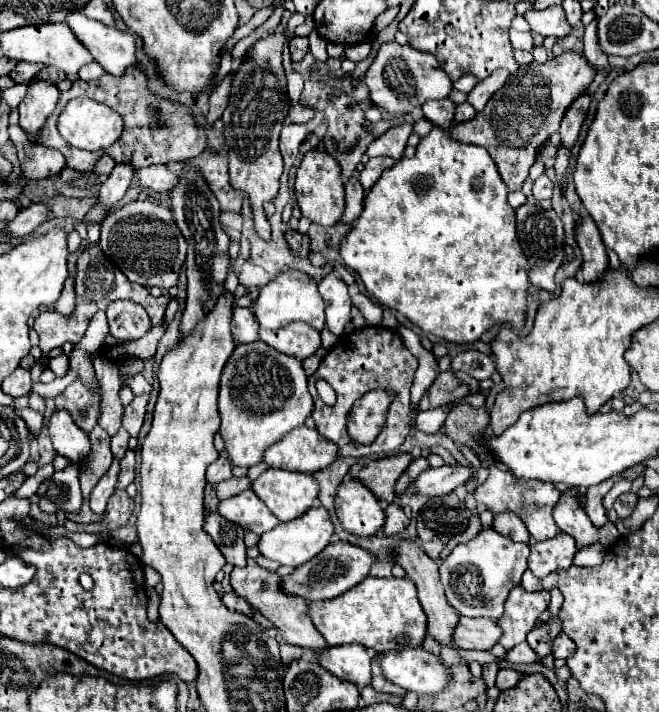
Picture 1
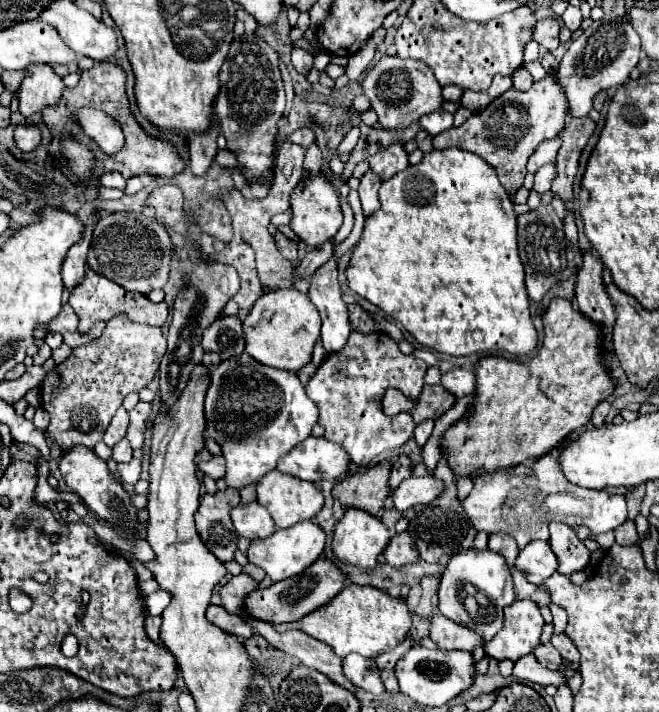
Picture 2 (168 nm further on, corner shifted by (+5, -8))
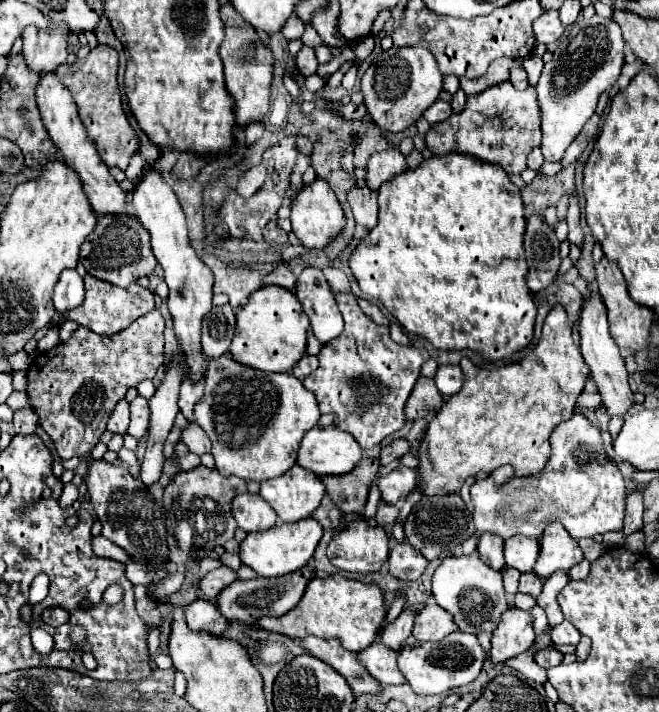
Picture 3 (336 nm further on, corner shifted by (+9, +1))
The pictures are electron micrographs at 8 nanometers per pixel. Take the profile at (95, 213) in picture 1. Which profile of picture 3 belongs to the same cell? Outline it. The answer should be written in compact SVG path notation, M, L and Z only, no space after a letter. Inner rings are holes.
M66 269L60 275L60 281L56 283L54 289L54 297L52 297L54 309L60 313L60 319L64 321L64 313L68 309L78 307L82 301L84 301L84 281L76 271Z

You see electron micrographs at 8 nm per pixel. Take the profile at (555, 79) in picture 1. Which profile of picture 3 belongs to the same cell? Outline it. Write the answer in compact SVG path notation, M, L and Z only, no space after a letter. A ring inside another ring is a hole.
M510 81L498 83L488 87L486 91L472 95L466 99L466 107L462 113L454 113L452 117L448 117L442 123L436 123L430 127L430 131L426 133L426 147L434 153L434 155L446 155L446 153L464 153L464 155L472 155L480 161L486 163L496 163L500 165L506 173L514 173L520 175L526 169L526 159L528 153L540 143L542 133L540 133L540 109L536 109L536 89L528 87L524 91L516 91L512 87Z

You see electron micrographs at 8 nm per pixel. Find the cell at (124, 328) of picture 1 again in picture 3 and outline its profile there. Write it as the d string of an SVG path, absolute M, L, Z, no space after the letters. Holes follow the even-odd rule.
M158 309L138 317L128 329L112 337L78 327L66 343L36 355L28 369L28 399L38 415L38 423L52 437L58 457L88 457L106 431L116 403L124 399L130 387L144 379L154 379L162 365L164 317Z

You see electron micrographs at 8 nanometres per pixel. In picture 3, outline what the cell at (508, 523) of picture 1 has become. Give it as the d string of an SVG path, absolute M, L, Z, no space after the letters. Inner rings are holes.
M484 533L478 537L478 555L486 565L492 565L492 569L500 571L504 567L504 557L502 557L502 549L504 549L504 539Z

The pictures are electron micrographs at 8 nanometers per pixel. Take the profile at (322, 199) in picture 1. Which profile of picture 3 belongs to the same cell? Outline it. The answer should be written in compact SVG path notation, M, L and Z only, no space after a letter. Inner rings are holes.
M316 179L310 185L304 185L302 191L296 195L294 203L292 203L292 231L294 235L300 239L300 243L308 249L324 249L328 247L344 229L346 225L346 217L344 211L336 199L336 195L332 193L332 189L328 189L326 181Z

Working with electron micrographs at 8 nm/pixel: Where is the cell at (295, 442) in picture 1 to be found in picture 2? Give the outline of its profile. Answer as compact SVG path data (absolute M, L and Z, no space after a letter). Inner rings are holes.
M306 438L296 444L278 462L282 474L290 474L314 484L322 480L340 480L350 468L350 458L340 446L326 438Z

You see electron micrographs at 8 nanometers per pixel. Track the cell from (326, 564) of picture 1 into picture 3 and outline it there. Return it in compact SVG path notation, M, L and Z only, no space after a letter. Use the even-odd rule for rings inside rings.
M308 567L300 569L300 573L292 573L292 577L276 577L276 579L254 577L254 579L248 579L248 581L238 579L238 581L230 583L228 587L224 587L214 603L216 603L218 611L224 613L224 617L228 621L238 621L238 623L252 625L264 615L266 617L282 617L284 613L294 609L296 603L302 599L304 589L306 589L310 579L312 579L312 575L310 575Z

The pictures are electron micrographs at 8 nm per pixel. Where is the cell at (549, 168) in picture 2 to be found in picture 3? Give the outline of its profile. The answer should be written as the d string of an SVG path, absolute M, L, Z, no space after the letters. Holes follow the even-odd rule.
M594 15L592 19L580 19L572 27L566 29L566 33L558 39L558 43L552 47L552 61L544 65L540 81L536 85L538 93L538 105L540 105L540 121L542 121L542 155L546 161L560 161L566 147L576 139L584 123L592 117L596 109L598 97L610 89L616 79L620 77L622 65L624 65L624 39L620 33L620 27L612 19L604 19L600 15Z

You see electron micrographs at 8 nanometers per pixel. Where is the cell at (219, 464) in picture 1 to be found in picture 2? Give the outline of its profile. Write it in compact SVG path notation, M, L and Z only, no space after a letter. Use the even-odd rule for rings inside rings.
M216 456L210 462L200 462L200 472L214 478L214 480L224 478L224 458Z

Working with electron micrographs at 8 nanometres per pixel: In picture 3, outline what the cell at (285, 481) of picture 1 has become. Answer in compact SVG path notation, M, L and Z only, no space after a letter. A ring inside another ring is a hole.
M300 465L260 485L260 495L272 505L280 523L294 523L314 513L326 493L320 477Z

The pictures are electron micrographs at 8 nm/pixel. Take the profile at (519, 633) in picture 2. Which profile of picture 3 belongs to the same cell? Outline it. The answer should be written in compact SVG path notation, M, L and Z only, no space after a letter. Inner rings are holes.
M522 609L506 611L500 617L500 625L492 633L492 649L490 661L504 663L520 653L524 653L534 643L534 629L532 629L532 615Z

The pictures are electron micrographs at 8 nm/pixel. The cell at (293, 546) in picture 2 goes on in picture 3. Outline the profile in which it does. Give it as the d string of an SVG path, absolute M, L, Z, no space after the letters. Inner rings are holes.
M312 517L300 519L296 523L274 525L268 531L248 533L246 539L240 543L240 559L244 565L252 567L260 577L282 577L302 569L310 561L320 537L322 527Z

